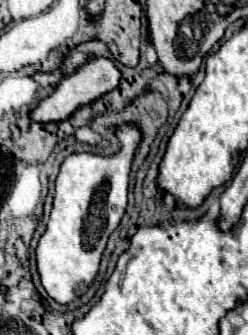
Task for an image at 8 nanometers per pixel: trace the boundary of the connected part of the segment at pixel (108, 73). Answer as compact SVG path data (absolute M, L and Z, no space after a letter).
M93 57L91 61L87 61L85 65L81 65L75 73L71 73L69 77L63 77L55 91L45 97L35 109L31 109L31 119L39 121L39 123L61 123L71 119L81 107L95 103L97 99L101 99L103 95L115 91L121 83L121 71L117 67L115 61L111 61L111 57Z

